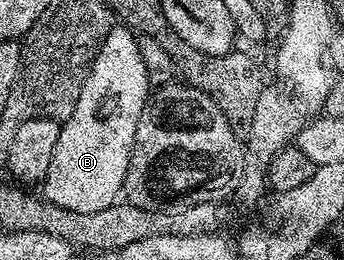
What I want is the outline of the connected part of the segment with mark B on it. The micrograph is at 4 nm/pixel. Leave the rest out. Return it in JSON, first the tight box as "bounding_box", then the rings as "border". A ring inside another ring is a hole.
{"bounding_box":[41,23,149,211],"border":[[[122,23],[111,28],[91,64],[85,87],[81,87],[81,99],[77,99],[77,107],[73,107],[73,115],[62,122],[57,135],[57,147],[53,147],[53,159],[47,168],[47,178],[41,183],[41,193],[57,207],[65,207],[65,211],[105,211],[105,207],[120,200],[137,135],[137,119],[141,119],[141,111],[149,100],[149,82],[145,75],[145,63],[141,60],[139,37],[131,32]]]}

